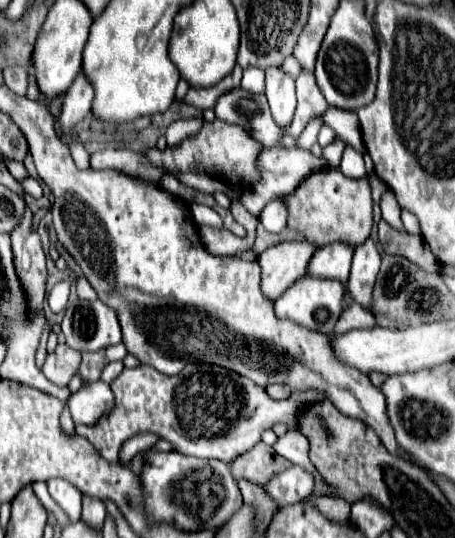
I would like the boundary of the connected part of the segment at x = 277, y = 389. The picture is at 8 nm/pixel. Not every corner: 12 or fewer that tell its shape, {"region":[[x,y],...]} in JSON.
{"region":[[270,384],[265,388],[275,400],[283,400],[291,395],[288,385]]}

